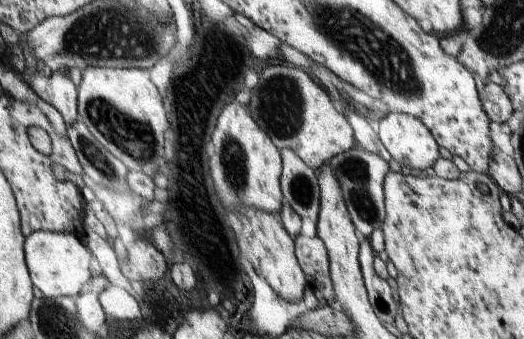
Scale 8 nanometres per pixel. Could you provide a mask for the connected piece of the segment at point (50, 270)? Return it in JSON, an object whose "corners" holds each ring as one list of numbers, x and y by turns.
{"corners":[[35,231,24,243,28,271,32,283,45,297,77,297,85,283,93,277,96,259,82,235,72,232]]}

